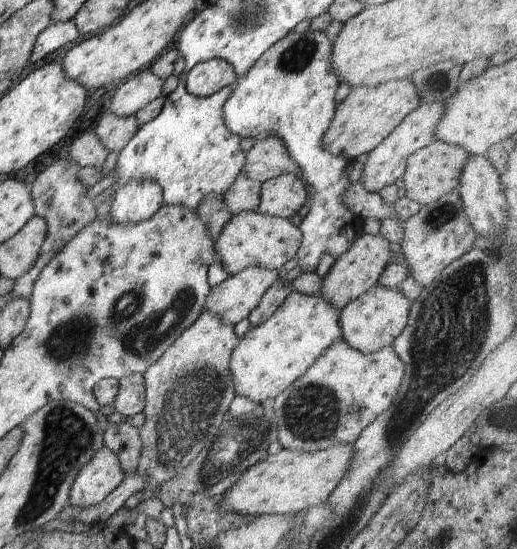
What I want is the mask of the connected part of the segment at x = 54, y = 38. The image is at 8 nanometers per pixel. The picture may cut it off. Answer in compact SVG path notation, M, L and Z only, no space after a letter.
M73 20L51 24L36 38L30 63L46 58L48 54L74 42L79 36L81 36L80 30Z

